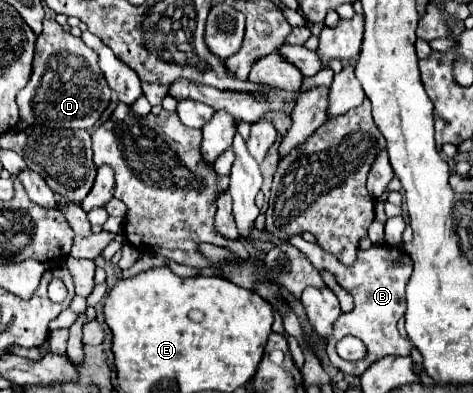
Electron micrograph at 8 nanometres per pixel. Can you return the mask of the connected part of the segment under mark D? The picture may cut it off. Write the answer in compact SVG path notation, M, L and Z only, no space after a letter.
M44 20L44 30L36 38L32 76L16 98L20 108L20 130L24 130L26 124L90 130L108 108L110 98L112 90L98 68L98 54L88 48L82 38L66 32L56 20Z

